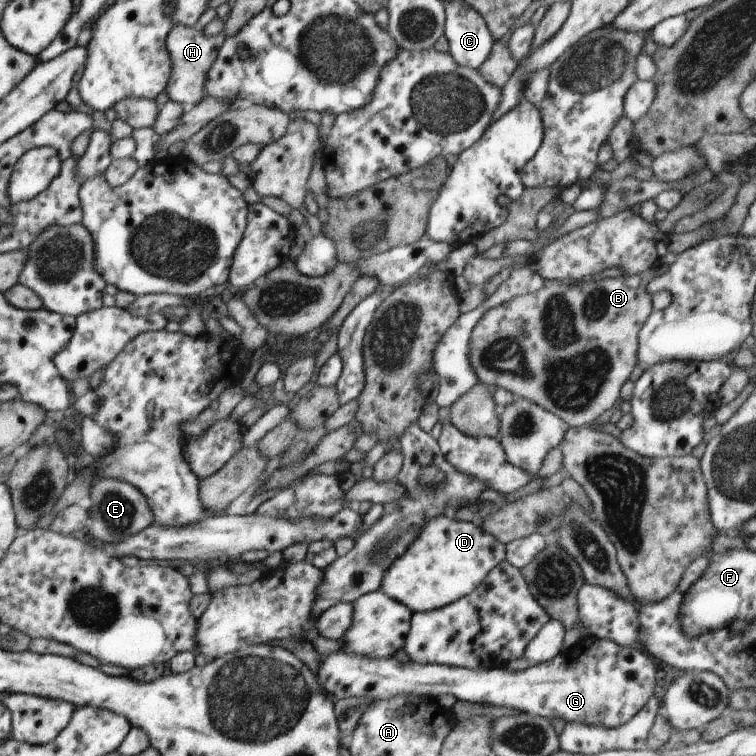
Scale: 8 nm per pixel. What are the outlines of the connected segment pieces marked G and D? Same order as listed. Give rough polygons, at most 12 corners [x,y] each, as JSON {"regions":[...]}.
{"regions":[[[582,637],[524,671],[370,660],[317,679],[340,698],[452,694],[618,728],[656,690],[637,646]],[[430,518],[380,591],[410,612],[470,594],[506,559],[476,520]]]}

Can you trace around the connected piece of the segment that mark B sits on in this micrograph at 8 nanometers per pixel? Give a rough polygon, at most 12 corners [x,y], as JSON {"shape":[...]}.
{"shape":[[640,274],[490,308],[478,383],[569,427],[614,407],[652,311]]}

